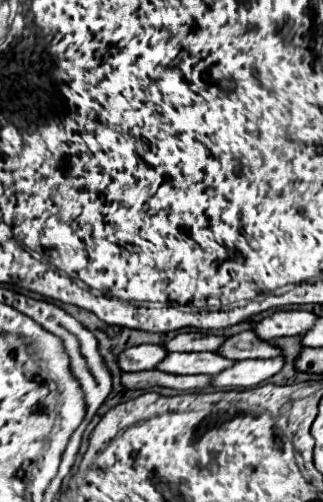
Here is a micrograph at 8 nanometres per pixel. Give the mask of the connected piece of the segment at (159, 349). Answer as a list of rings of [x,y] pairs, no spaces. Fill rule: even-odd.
[[[139,345],[133,349],[127,349],[119,355],[119,365],[123,371],[143,371],[143,369],[155,369],[157,361],[163,361],[169,355],[169,351],[163,345]]]

